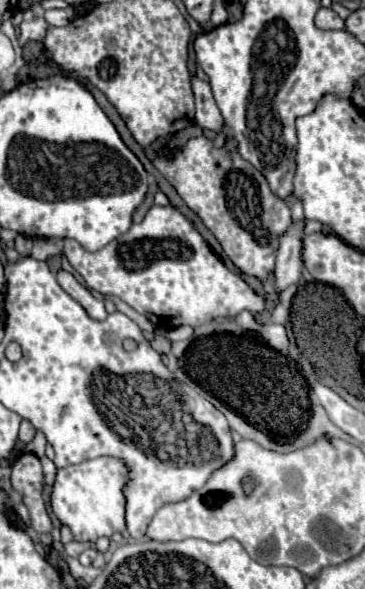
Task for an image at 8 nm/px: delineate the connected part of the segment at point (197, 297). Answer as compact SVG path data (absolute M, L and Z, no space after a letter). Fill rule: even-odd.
M153 206L143 222L133 224L129 232L97 252L87 252L75 240L65 240L63 254L89 288L121 298L157 328L169 324L171 328L185 324L197 328L215 316L237 316L243 310L259 316L265 310L265 296L231 272L173 206Z

